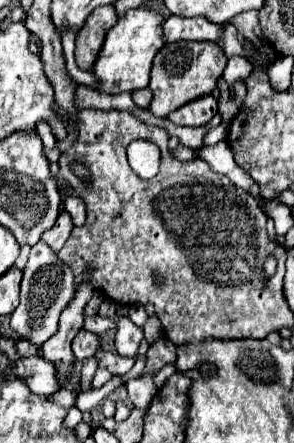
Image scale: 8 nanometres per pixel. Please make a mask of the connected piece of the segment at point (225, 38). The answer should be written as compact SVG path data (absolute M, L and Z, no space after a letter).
M224 23L222 25L222 37L220 37L220 41L222 41L224 53L228 57L232 57L232 55L244 55L244 37L242 35L238 37L238 31L236 31L236 27L232 23Z

